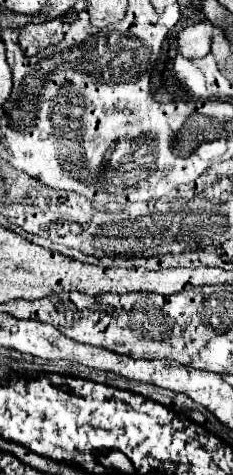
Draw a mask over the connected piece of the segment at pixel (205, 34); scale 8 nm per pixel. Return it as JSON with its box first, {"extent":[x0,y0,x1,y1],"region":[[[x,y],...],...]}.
{"extent":[179,21,213,59],"region":[[[201,21],[195,25],[185,27],[179,37],[179,53],[191,59],[197,57],[205,57],[211,51],[211,39],[213,39],[213,25],[209,25],[209,21]]]}

